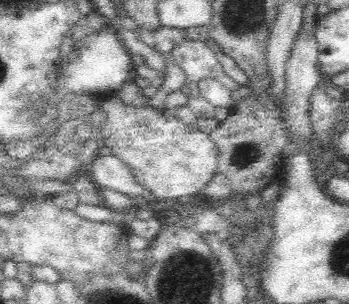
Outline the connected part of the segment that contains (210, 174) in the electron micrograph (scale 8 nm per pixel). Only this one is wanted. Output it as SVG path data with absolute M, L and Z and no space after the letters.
M118 94L110 98L102 98L100 110L106 114L106 122L102 124L100 138L102 146L112 148L112 154L124 160L132 168L132 174L140 186L144 186L148 192L156 196L156 204L172 200L172 198L186 198L186 196L200 196L202 190L208 186L208 182L218 174L218 148L210 134L202 132L196 126L188 126L182 120L176 118L176 110L168 108L150 108L150 106L128 106L124 104Z

